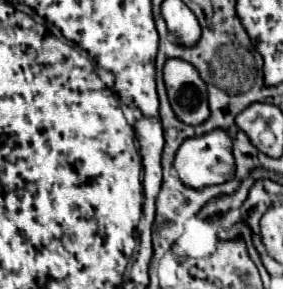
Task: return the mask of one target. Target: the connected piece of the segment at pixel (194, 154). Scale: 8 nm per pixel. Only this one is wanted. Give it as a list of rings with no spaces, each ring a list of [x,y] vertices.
[[[215,129],[215,131],[205,133],[201,137],[187,139],[179,147],[173,167],[175,167],[181,183],[185,187],[191,187],[191,189],[203,189],[203,187],[219,185],[219,183],[225,183],[225,181],[233,179],[231,175],[235,173],[235,161],[233,161],[233,153],[231,153],[229,135],[223,129]]]

